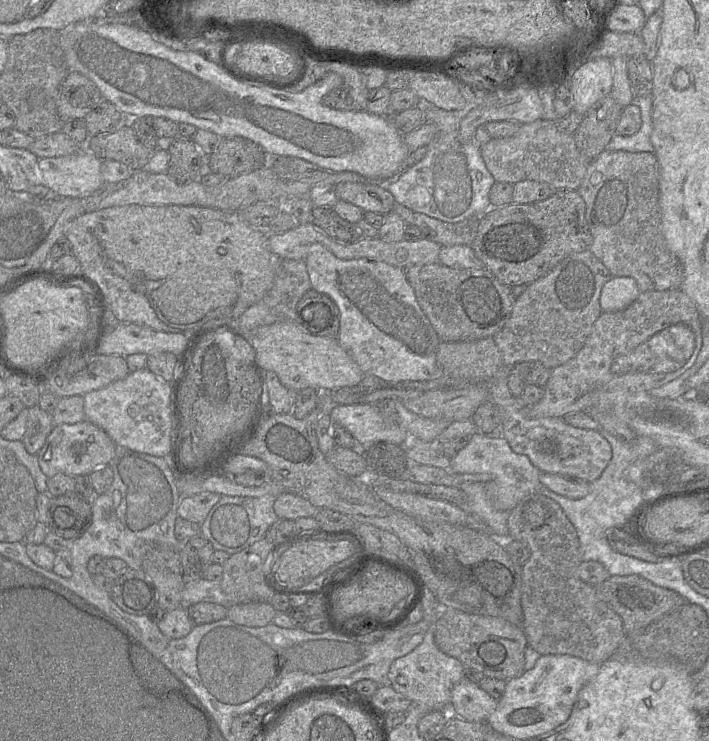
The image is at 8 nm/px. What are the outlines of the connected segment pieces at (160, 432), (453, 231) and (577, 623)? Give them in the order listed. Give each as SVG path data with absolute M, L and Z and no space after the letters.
M144 368L130 372L122 380L85 394L83 400L86 420L105 431L117 446L167 458L173 429L169 383Z
M397 203L393 212L401 216L406 223L418 227L424 239L436 242L441 246L470 246L475 238L480 222L480 216L475 216L461 222L447 223L415 212Z
M540 492L533 493L519 502L517 506L509 513L507 526L510 539L524 542L530 549L530 557L528 561L521 567L521 606L523 610L523 630L527 638L527 645L531 646L540 655L567 654L581 658L591 663L602 664L611 658L625 638L623 621L621 617L598 595L595 586L583 582L577 576L577 567L582 562L579 538L575 527L570 522L561 506Z

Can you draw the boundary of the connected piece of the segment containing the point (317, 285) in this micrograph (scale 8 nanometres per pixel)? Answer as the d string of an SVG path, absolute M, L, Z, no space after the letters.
M322 244L311 245L304 262L312 288L329 296L337 305L340 312L338 341L365 375L377 376L388 383L429 381L442 376L436 361L441 340L419 306L403 269L367 258L340 259Z

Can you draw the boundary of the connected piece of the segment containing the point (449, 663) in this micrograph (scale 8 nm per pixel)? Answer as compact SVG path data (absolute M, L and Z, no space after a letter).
M433 622L422 642L413 651L393 661L388 678L391 687L412 703L427 706L434 711L449 713L452 688L466 676L466 669L459 660L443 653L437 647L434 640L434 625Z

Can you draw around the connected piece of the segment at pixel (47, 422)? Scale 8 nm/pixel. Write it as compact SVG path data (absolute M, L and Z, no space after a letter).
M39 405L28 408L26 430L22 438L25 449L32 455L37 455L47 437L53 430L55 423L49 413Z

